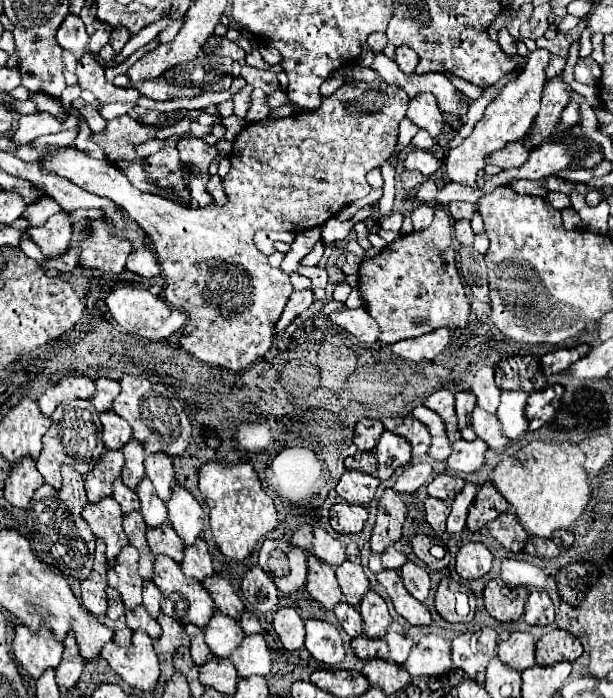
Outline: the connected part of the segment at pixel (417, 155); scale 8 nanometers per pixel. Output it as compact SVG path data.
M414 150L404 160L406 170L420 170L424 176L432 176L434 172L440 170L440 166L442 166L440 160L428 150Z

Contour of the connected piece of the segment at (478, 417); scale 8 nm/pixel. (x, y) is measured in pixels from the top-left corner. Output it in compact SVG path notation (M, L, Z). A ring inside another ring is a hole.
M474 408L472 416L470 416L470 426L472 426L474 434L488 444L488 448L492 448L492 450L506 448L508 440L500 438L500 426L496 426L496 414L488 414L480 408Z

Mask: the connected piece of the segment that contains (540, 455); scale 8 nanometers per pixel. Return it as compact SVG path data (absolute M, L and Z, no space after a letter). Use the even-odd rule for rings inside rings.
M530 442L524 448L520 448L518 452L514 452L512 456L506 456L504 460L500 460L494 466L494 470L492 470L492 484L510 502L514 514L518 516L518 522L522 524L522 528L530 536L550 538L552 532L556 532L560 528L572 530L574 522L578 520L578 516L588 506L588 500L590 500L590 480L588 480L584 468L582 468L582 464L584 464L584 454L580 452L578 446L572 446L568 442L562 442L562 444Z

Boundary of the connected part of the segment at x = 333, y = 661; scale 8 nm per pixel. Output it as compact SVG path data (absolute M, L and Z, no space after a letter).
M322 620L306 622L306 650L326 668L338 668L344 660L344 646L340 632Z

